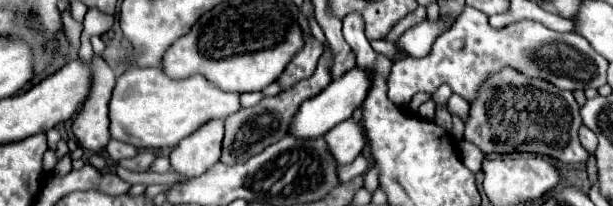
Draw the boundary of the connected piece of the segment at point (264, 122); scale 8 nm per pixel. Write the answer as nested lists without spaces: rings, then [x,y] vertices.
[[[309,18],[309,24],[311,24],[311,32],[313,36],[323,42],[323,54],[317,62],[317,68],[315,72],[311,74],[311,78],[305,78],[305,80],[299,80],[295,86],[283,90],[281,94],[273,96],[273,98],[263,98],[257,106],[253,108],[241,108],[237,114],[233,114],[231,118],[225,120],[225,140],[223,140],[223,156],[221,156],[221,162],[223,164],[235,164],[235,162],[245,162],[247,158],[251,158],[253,154],[259,154],[263,152],[269,144],[275,144],[279,138],[283,138],[287,132],[289,132],[289,126],[291,126],[291,120],[293,116],[297,114],[299,106],[317,96],[323,88],[327,88],[331,84],[331,68],[333,68],[333,58],[331,58],[331,50],[329,50],[329,44],[327,44],[327,38],[321,30],[321,26],[315,22],[315,18]]]

